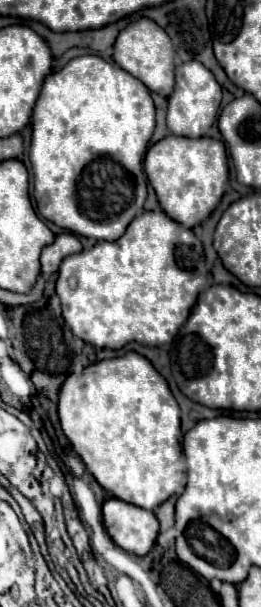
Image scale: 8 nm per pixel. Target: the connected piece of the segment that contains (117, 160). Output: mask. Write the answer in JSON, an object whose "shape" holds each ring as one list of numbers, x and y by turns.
{"shape":[[82,55,82,57,74,57,72,61,68,61,64,69,60,69,58,73,48,75,44,79,40,97,32,113,32,145,30,145,30,163,34,171,34,199,36,199,40,215,76,235,90,237,90,239,102,239,102,241,116,241,126,231,130,221,142,213,142,205,146,201,146,185,148,185,146,175,142,171,142,161,144,161,152,133,154,133,154,103,152,103,150,91,146,89,142,81,138,81,136,77,132,77,118,65,108,63,96,55]]}

